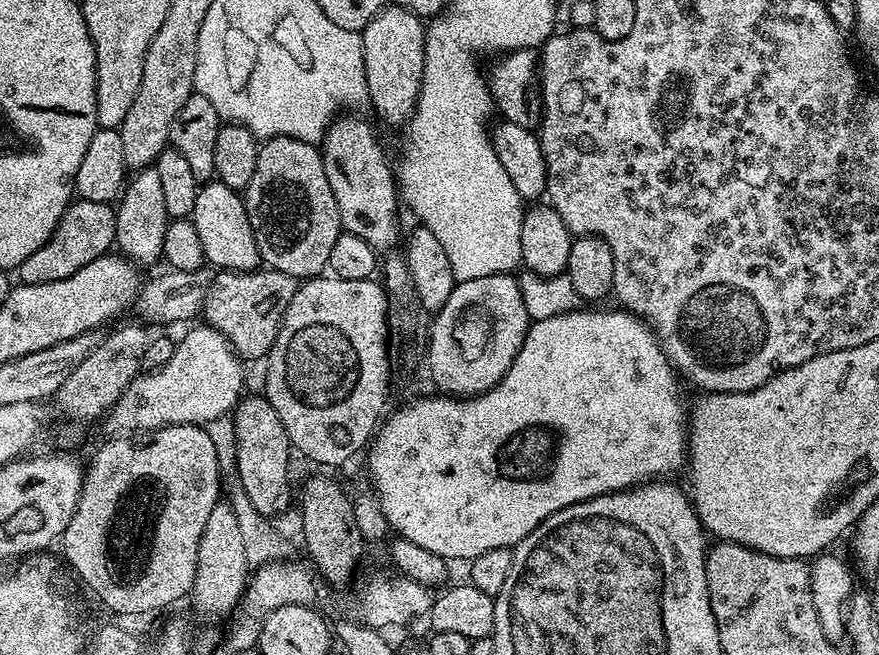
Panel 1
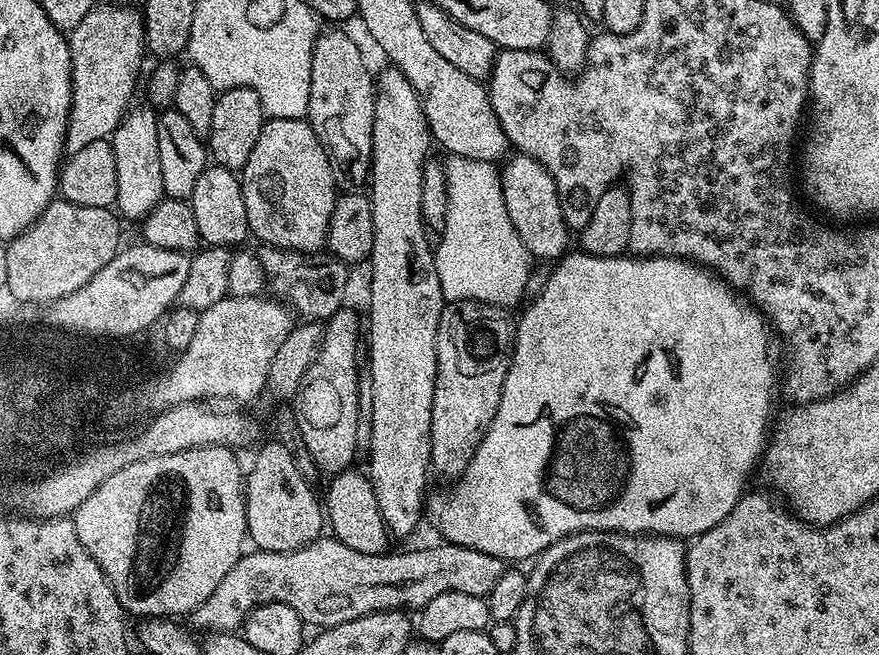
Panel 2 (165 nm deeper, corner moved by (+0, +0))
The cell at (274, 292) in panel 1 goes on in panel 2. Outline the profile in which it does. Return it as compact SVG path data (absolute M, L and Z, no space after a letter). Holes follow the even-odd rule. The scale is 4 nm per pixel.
M267 246L259 249L258 257L267 280L267 291L289 309L295 310L298 316L300 311L301 321L327 322L339 308L345 307L344 295L348 292L350 268L338 257L324 250L295 252Z

